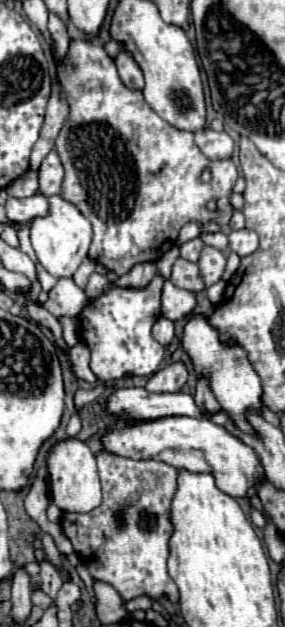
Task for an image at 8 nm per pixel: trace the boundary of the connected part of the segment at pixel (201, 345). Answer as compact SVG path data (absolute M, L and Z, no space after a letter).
M194 317L186 323L184 337L182 337L182 347L186 349L186 353L194 361L196 373L198 375L210 375L210 379L212 379L210 385L212 385L212 391L218 397L218 403L222 405L224 411L228 411L232 415L238 429L250 431L250 425L244 419L244 411L246 409L254 409L254 411L260 409L260 405L262 405L262 399L260 399L262 385L260 385L260 377L256 375L256 371L248 363L244 349L238 347L238 345L220 343L218 331L204 317Z

